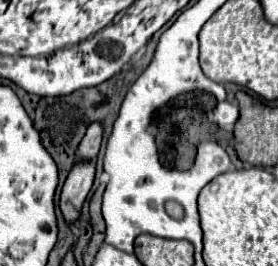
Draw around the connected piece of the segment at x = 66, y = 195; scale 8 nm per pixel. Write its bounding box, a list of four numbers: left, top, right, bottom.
[58,162,94,224]

